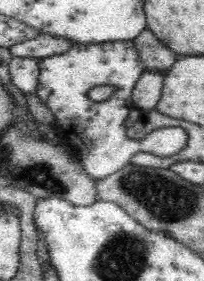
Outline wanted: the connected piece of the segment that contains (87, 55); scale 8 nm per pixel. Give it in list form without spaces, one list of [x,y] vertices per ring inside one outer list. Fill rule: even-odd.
[[[133,40],[110,41],[105,43],[75,43],[65,53],[55,54],[51,57],[41,58],[39,61],[39,83],[36,94],[41,103],[45,104],[55,115],[55,129],[69,146],[71,153],[77,158],[85,172],[95,180],[103,179],[117,173],[131,161],[135,154],[153,154],[159,157],[169,157],[185,149],[187,143],[187,130],[181,126],[162,127],[151,131],[141,141],[127,136],[125,121],[129,118],[129,111],[133,107],[132,91],[139,77],[148,71],[143,61],[139,59],[139,52],[133,46]],[[96,85],[115,85],[118,89],[110,98],[105,101],[95,102],[89,98],[89,91]]]

